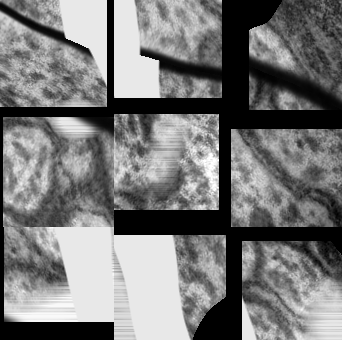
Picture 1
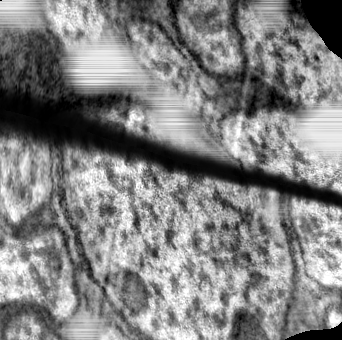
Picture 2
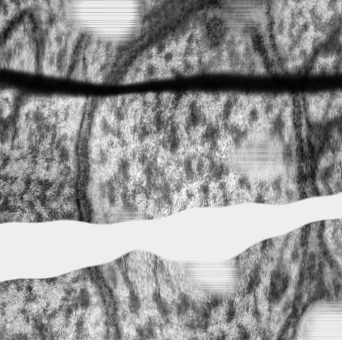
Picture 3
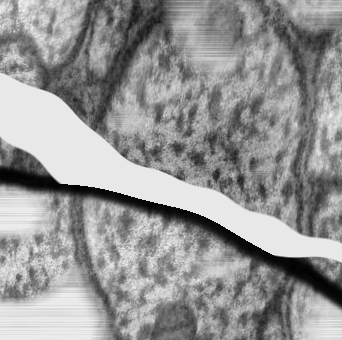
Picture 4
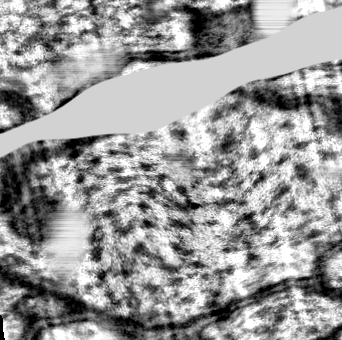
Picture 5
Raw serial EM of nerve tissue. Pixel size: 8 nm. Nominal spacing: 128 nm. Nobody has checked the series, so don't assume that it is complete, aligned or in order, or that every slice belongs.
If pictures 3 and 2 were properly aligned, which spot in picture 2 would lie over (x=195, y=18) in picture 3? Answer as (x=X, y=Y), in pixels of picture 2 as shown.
(x=70, y=92)

